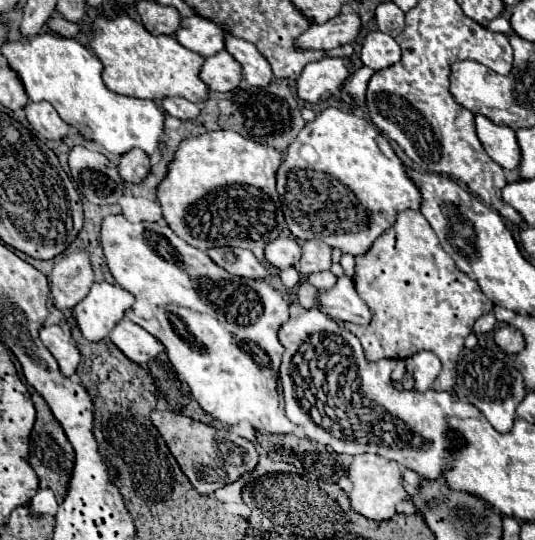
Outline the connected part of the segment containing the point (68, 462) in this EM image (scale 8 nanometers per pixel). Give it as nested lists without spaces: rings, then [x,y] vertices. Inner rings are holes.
[[[33,393],[33,405],[37,409],[37,421],[35,427],[31,431],[31,453],[29,453],[29,463],[35,469],[35,473],[39,475],[39,487],[41,489],[51,489],[55,493],[57,503],[61,503],[67,495],[69,489],[69,481],[71,481],[71,473],[73,473],[73,463],[75,463],[75,451],[69,443],[69,439],[65,437],[63,427],[59,425],[59,421],[53,417],[49,405],[43,401],[43,397],[39,393]]]

